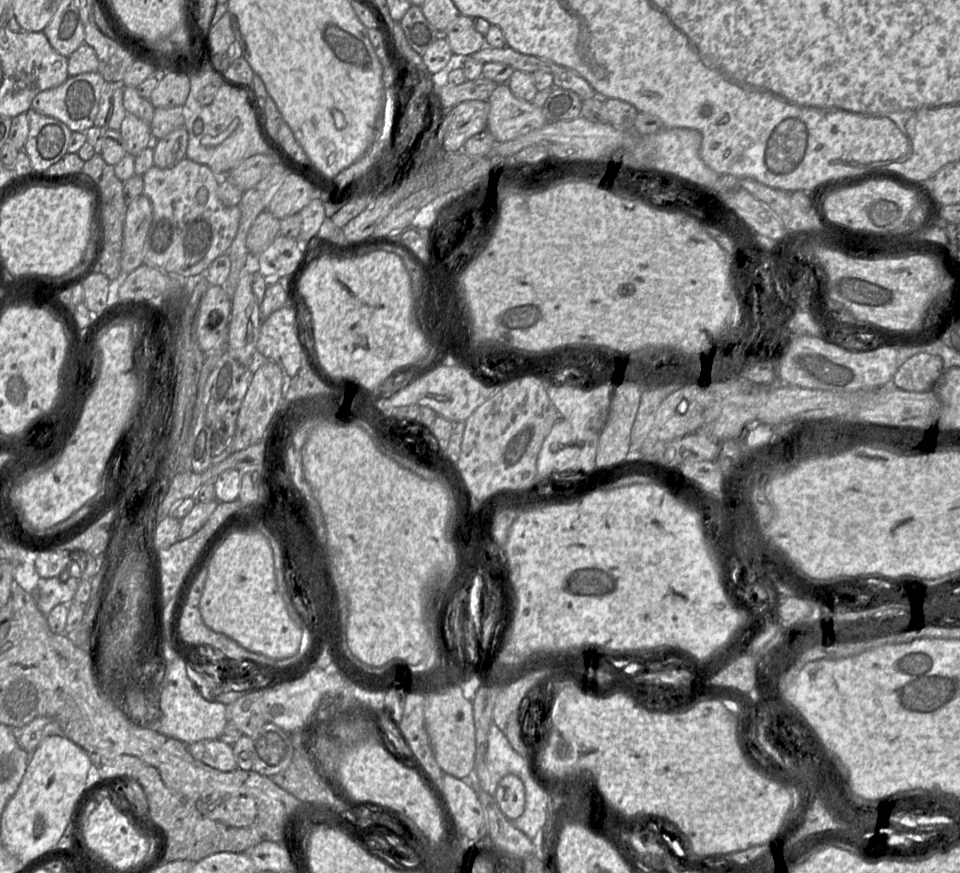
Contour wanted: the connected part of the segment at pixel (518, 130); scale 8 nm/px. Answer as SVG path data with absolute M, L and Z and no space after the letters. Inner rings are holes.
M507 83L498 84L488 99L486 130L496 142L514 140L548 123L541 107L518 99Z

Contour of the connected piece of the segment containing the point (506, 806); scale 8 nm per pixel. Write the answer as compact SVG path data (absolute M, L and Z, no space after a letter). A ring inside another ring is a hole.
M505 775L498 783L495 793L496 801L509 820L522 815L525 807L525 789L519 777Z

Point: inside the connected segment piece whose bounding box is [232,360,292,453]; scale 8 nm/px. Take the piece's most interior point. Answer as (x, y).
(266, 393)

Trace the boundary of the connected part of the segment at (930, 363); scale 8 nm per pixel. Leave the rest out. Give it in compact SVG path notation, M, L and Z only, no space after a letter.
M919 353L900 366L892 379L892 384L908 392L925 392L932 388L943 372L941 357Z

